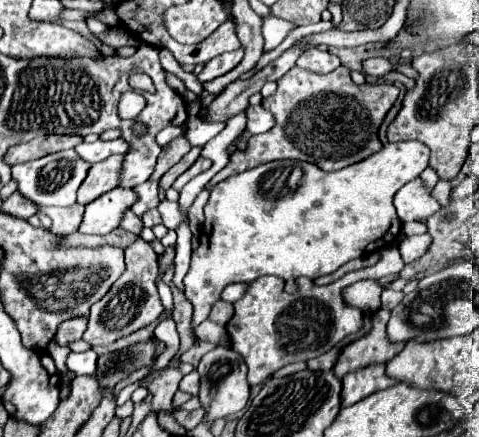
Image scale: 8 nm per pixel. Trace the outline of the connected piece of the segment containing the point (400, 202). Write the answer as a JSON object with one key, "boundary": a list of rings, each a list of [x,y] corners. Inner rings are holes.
{"boundary":[[[420,178],[408,182],[398,190],[398,194],[394,196],[394,206],[402,222],[412,222],[412,220],[424,222],[440,208],[440,204],[432,198],[430,190],[424,188]]]}

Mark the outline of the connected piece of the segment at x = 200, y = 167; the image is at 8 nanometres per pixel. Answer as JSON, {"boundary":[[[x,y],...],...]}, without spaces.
{"boundary":[[[198,158],[176,182],[174,182],[174,188],[176,190],[182,190],[184,188],[184,184],[188,184],[194,176],[198,176],[200,172],[204,172],[204,170],[208,170],[212,166],[212,160],[206,160],[206,158]]]}

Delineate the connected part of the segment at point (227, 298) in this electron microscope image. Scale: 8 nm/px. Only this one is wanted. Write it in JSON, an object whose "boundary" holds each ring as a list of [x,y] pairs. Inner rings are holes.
{"boundary":[[[228,284],[228,286],[222,290],[220,300],[232,304],[232,302],[236,302],[236,300],[242,298],[242,292],[246,292],[246,284]]]}

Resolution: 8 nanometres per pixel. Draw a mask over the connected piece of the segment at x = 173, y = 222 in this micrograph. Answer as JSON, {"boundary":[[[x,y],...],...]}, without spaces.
{"boundary":[[[164,200],[164,202],[160,202],[158,210],[160,210],[162,220],[164,220],[164,226],[166,226],[168,230],[178,230],[178,226],[184,222],[184,214],[182,214],[178,202]]]}

